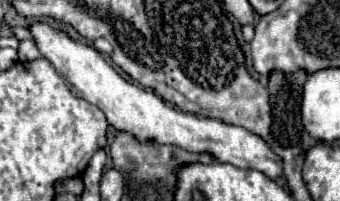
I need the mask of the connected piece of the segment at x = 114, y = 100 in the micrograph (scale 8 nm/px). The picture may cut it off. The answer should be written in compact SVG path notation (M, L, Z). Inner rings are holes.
M42 21L32 23L32 25L28 25L28 29L32 33L32 41L36 43L38 51L42 53L44 59L48 59L52 63L56 73L60 73L60 77L68 85L70 93L100 107L104 111L108 123L114 129L128 131L134 137L138 137L142 143L144 141L168 143L168 145L176 145L176 147L182 147L192 153L210 153L220 163L230 163L230 165L242 167L242 169L256 169L270 179L276 179L282 175L280 157L266 145L266 141L262 137L246 131L244 127L226 125L218 119L198 117L198 115L174 109L172 105L168 105L160 97L156 97L152 91L136 87L134 83L122 79L102 59L102 55L94 47L72 39L64 31L54 29L50 23L42 23Z

